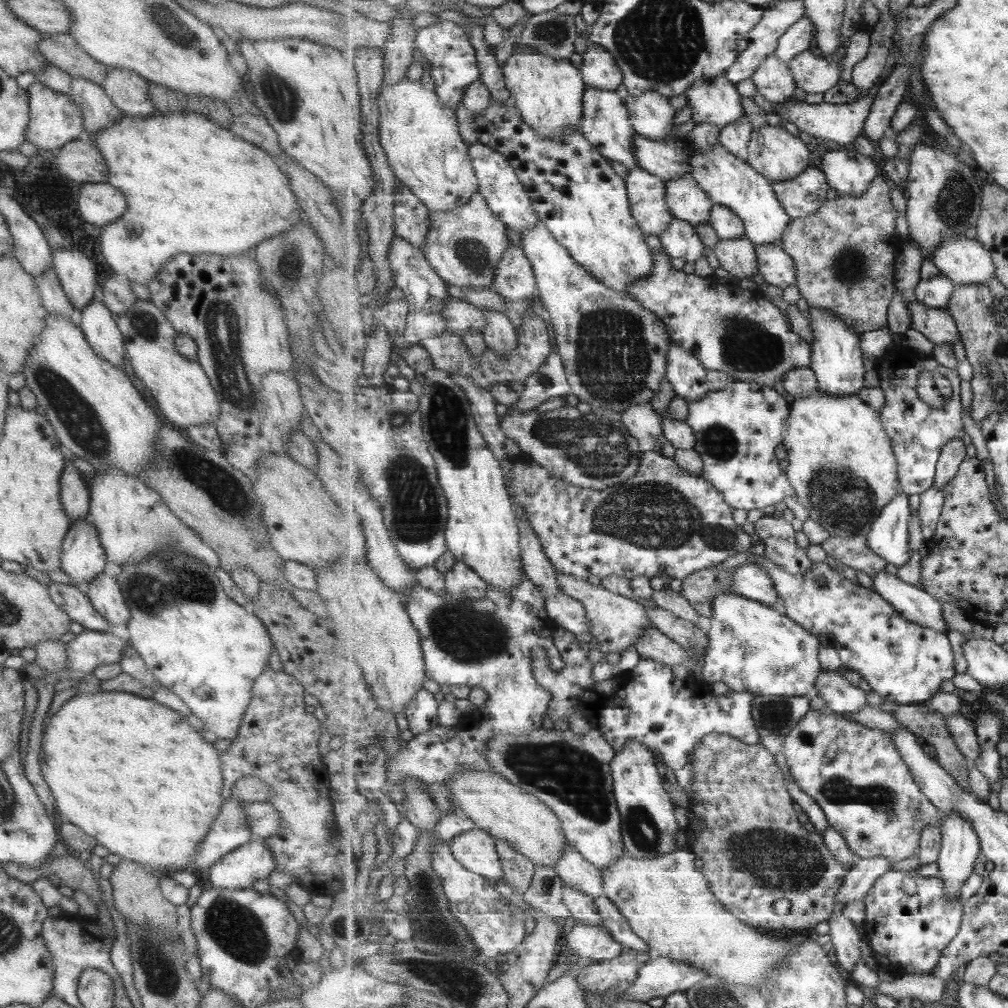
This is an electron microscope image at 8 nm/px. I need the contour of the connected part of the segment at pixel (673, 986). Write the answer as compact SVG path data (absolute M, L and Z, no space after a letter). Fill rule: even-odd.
M655 956L643 965L633 986L618 998L625 1001L649 1002L653 998L686 992L697 982L709 976L706 970L691 966L681 960Z

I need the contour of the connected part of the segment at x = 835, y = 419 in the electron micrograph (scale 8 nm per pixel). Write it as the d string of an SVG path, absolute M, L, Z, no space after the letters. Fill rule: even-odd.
M818 390L807 398L794 400L783 445L787 450L789 481L803 506L811 511L811 519L822 524L832 536L867 537L883 509L902 493L892 439L885 432L880 413L858 395L833 397Z

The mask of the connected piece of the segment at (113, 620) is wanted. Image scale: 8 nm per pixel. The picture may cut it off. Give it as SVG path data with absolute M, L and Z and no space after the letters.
M102 572L87 583L87 598L92 607L112 626L126 624L130 610L125 604L122 590L116 578Z

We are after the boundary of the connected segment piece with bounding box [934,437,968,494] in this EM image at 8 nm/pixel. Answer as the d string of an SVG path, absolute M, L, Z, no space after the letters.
M961 437L949 442L941 451L940 461L936 472L936 482L934 487L940 489L945 494L949 483L957 477L961 465L968 458L967 446L963 444Z

